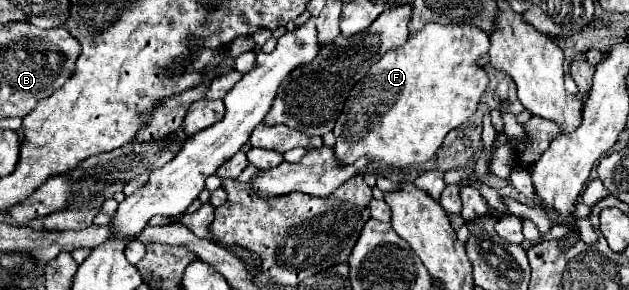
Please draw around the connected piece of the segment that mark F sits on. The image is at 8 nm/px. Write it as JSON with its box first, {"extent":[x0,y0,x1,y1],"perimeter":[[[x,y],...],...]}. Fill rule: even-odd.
{"extent":[334,23,490,167],"perimeter":[[[426,23],[402,47],[382,55],[382,59],[370,67],[366,77],[360,79],[356,87],[352,87],[344,109],[336,119],[334,151],[338,163],[346,165],[356,161],[358,157],[368,157],[378,165],[410,167],[432,159],[442,145],[444,135],[450,129],[460,127],[476,113],[480,97],[490,83],[486,69],[478,65],[478,61],[488,55],[488,47],[490,37],[470,23]]]}

